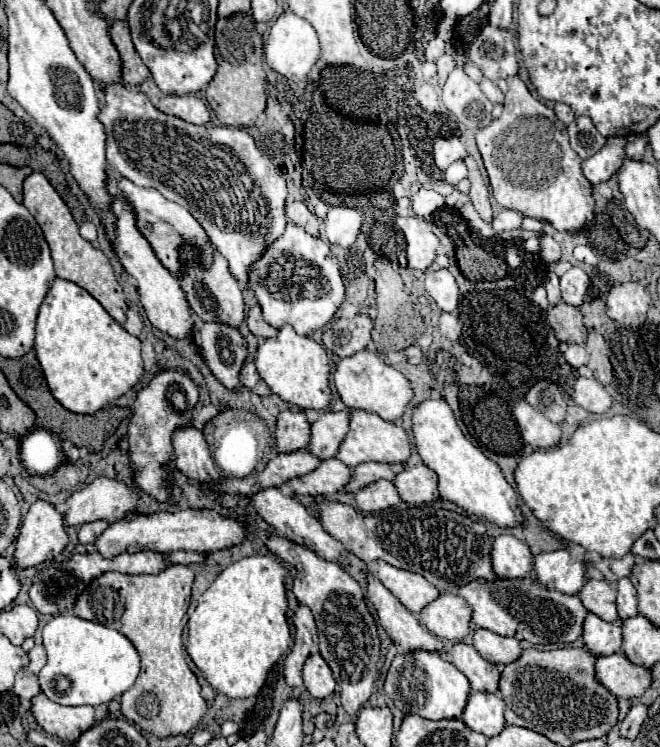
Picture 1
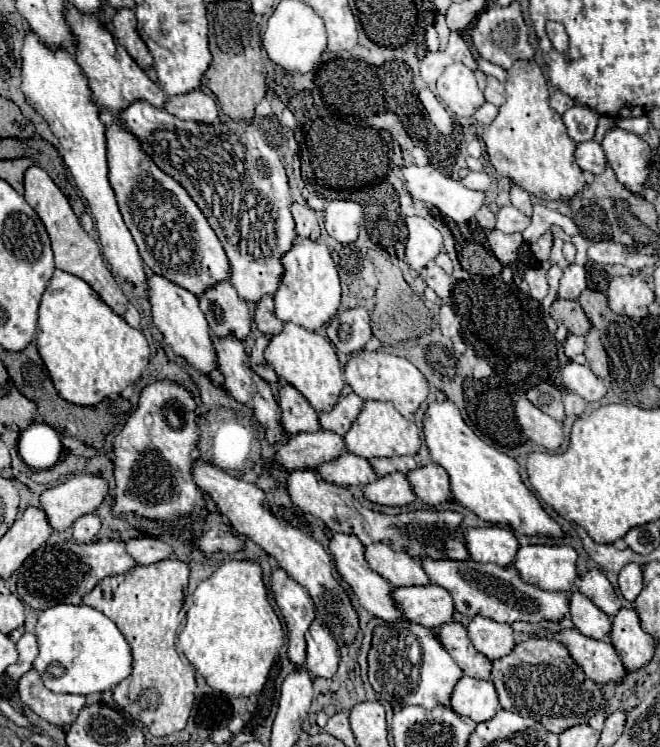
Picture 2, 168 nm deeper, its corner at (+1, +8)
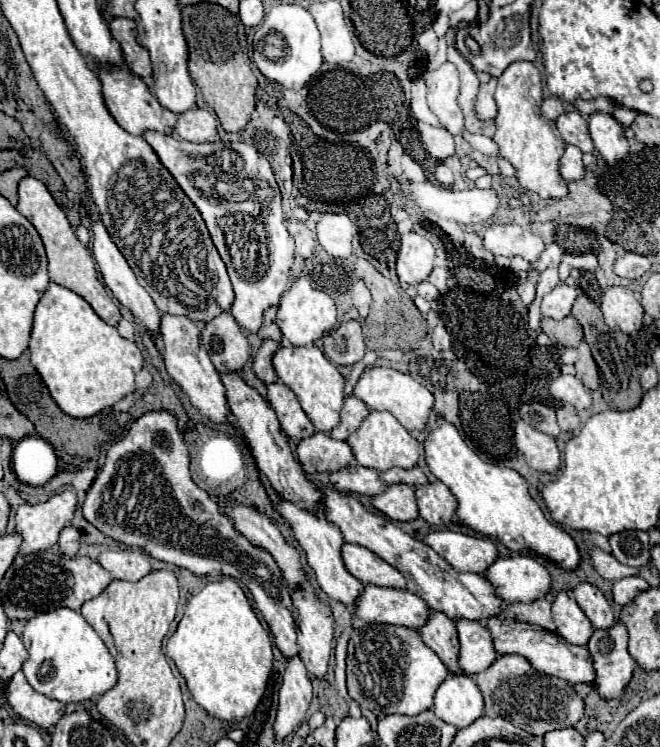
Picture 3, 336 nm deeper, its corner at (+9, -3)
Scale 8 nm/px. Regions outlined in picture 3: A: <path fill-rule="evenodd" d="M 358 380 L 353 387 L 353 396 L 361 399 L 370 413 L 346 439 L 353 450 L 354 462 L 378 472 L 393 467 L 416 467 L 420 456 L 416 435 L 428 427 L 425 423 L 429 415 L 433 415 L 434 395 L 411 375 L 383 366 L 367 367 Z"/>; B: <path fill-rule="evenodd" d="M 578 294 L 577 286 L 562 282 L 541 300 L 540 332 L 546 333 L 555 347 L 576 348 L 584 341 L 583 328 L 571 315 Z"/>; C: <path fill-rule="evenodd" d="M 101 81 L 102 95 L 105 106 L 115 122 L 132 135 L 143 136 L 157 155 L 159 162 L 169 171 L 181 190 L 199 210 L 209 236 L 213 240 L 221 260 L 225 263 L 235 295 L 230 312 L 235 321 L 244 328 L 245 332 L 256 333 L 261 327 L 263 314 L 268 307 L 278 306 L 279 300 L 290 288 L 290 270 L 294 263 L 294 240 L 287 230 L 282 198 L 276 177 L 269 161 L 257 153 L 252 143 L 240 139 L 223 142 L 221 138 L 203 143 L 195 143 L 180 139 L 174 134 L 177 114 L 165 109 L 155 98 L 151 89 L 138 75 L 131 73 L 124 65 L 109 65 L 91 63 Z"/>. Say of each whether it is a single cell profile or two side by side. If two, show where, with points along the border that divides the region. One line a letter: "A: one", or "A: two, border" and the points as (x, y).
A: two, border (370, 410), (386, 410), (410, 433), (415, 435)
B: two, border (570, 314), (561, 318), (542, 316)
C: two, border (173, 133), (149, 129), (141, 135)

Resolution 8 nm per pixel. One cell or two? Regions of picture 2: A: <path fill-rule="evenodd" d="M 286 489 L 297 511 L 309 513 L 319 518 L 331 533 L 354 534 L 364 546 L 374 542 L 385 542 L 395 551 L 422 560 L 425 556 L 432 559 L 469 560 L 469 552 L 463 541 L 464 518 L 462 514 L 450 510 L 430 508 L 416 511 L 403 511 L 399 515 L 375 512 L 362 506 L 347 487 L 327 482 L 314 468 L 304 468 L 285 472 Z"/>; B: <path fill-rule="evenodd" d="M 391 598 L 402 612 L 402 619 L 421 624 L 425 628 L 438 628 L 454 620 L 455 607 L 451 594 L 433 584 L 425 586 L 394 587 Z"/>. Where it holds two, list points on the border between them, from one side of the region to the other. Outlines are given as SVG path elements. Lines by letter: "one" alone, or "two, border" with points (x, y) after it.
A: one
B: one

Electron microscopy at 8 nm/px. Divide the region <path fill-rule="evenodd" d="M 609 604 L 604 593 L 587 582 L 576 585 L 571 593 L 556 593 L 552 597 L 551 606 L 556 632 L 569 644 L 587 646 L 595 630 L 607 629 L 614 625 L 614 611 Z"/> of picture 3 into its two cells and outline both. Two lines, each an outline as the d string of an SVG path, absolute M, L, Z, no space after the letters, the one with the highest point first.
M587 582L579 583L572 589L571 596L587 615L593 628L607 629L614 625L614 611L599 588Z
M570 592L553 595L551 612L558 635L569 644L587 646L596 629Z

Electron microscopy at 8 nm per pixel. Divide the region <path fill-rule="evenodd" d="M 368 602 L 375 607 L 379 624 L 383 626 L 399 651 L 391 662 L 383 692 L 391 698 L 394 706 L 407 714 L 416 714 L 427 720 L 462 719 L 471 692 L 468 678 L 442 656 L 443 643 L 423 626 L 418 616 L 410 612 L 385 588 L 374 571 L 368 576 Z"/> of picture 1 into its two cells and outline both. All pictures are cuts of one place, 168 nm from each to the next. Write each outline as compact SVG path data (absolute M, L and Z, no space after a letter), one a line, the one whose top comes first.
M374 571L368 576L367 589L368 602L375 607L379 624L401 653L423 651L442 654L443 643L439 636L432 635L432 632L419 622L418 616L404 607L398 598L378 581Z
M398 652L391 662L383 692L394 706L407 714L427 720L462 719L471 692L468 678L457 670L446 657L436 652Z

